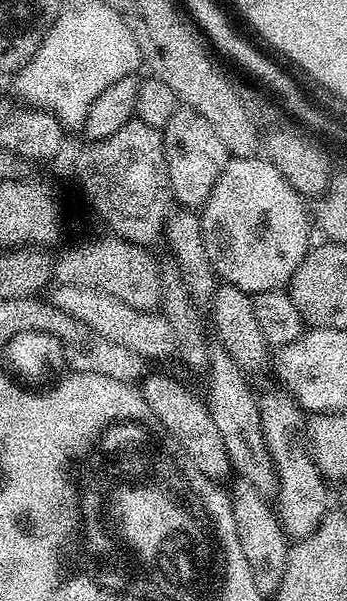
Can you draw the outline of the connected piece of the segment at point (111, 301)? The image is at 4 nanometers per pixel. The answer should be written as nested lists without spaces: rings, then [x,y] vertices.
[[[77,285],[56,286],[50,292],[49,302],[69,313],[69,317],[77,317],[77,321],[89,325],[93,333],[101,333],[101,337],[109,337],[109,341],[117,341],[117,345],[125,345],[125,349],[133,349],[133,353],[141,353],[143,359],[154,361],[176,354],[177,337],[173,337],[173,328],[162,313],[133,309],[133,305],[125,305],[125,301],[109,297],[109,293],[97,293],[97,289],[77,289]]]

